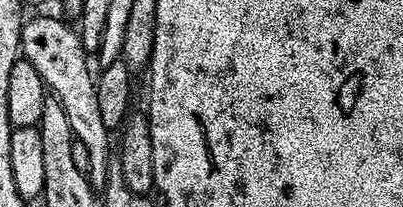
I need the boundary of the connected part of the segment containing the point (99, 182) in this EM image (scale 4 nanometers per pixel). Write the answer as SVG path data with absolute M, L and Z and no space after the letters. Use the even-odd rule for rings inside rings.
M32 17L20 26L20 48L23 60L34 63L34 71L42 75L45 86L51 94L62 103L62 111L66 111L66 119L70 119L70 127L76 139L81 140L90 155L90 167L87 171L88 181L93 189L100 191L108 184L108 137L110 130L102 123L102 115L98 108L98 91L94 69L88 66L90 54L84 50L79 32L72 29L67 20L56 17Z

